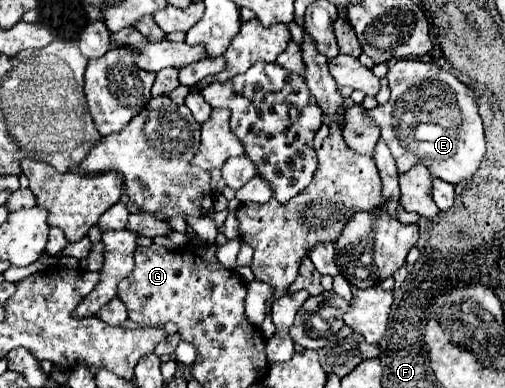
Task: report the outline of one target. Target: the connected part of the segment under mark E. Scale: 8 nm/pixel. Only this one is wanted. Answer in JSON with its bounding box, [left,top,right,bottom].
[368,60,486,184]

